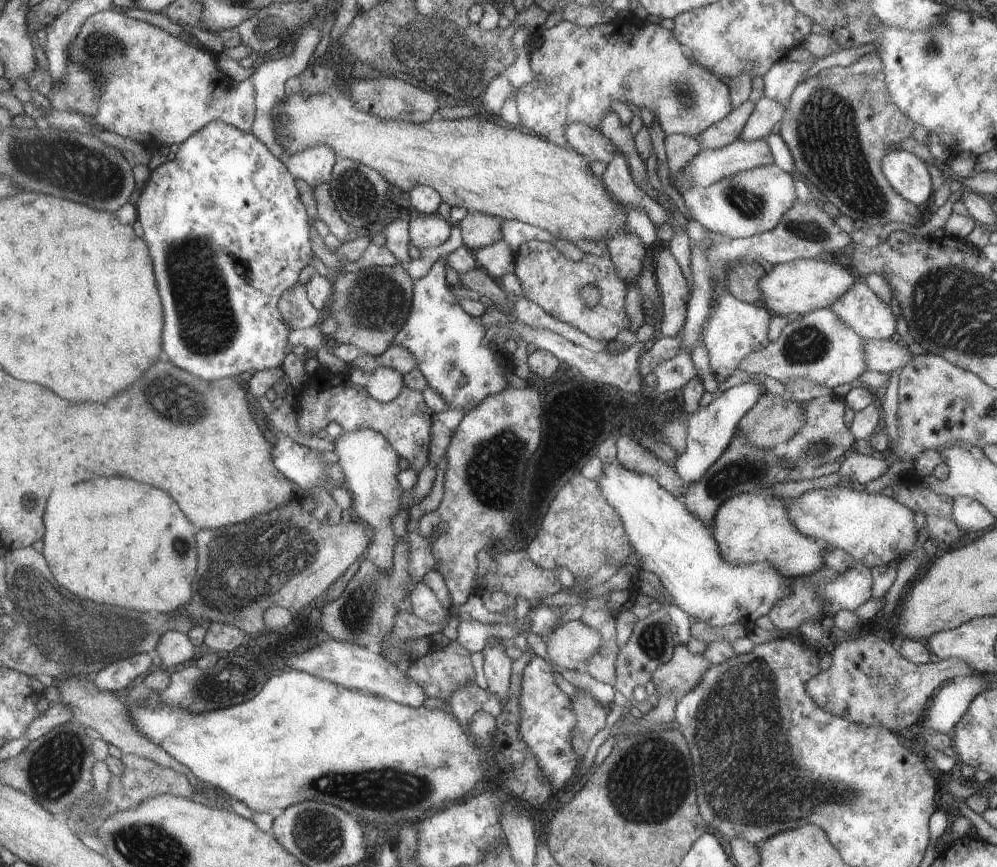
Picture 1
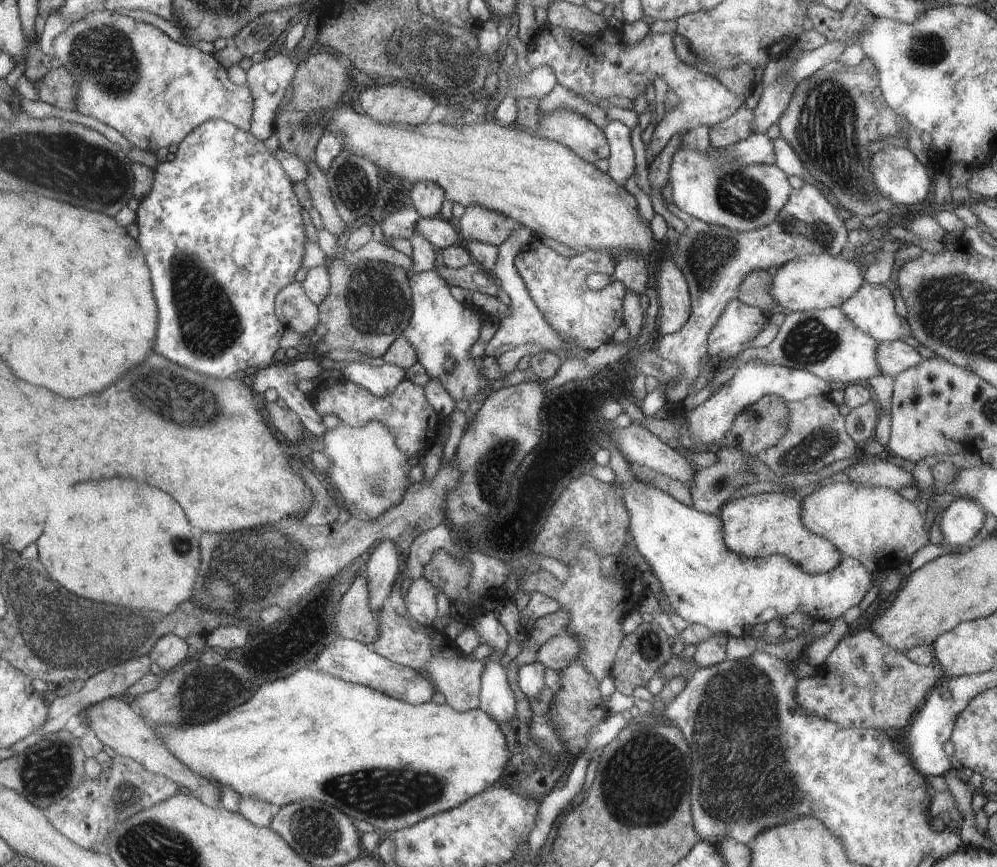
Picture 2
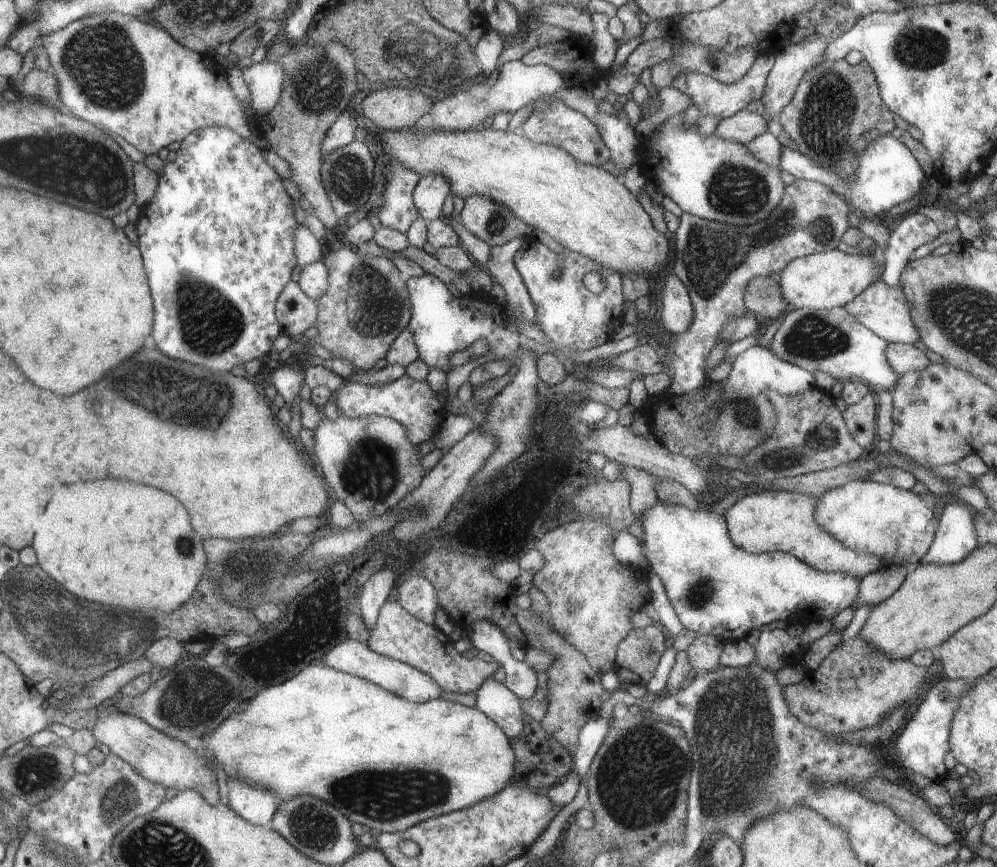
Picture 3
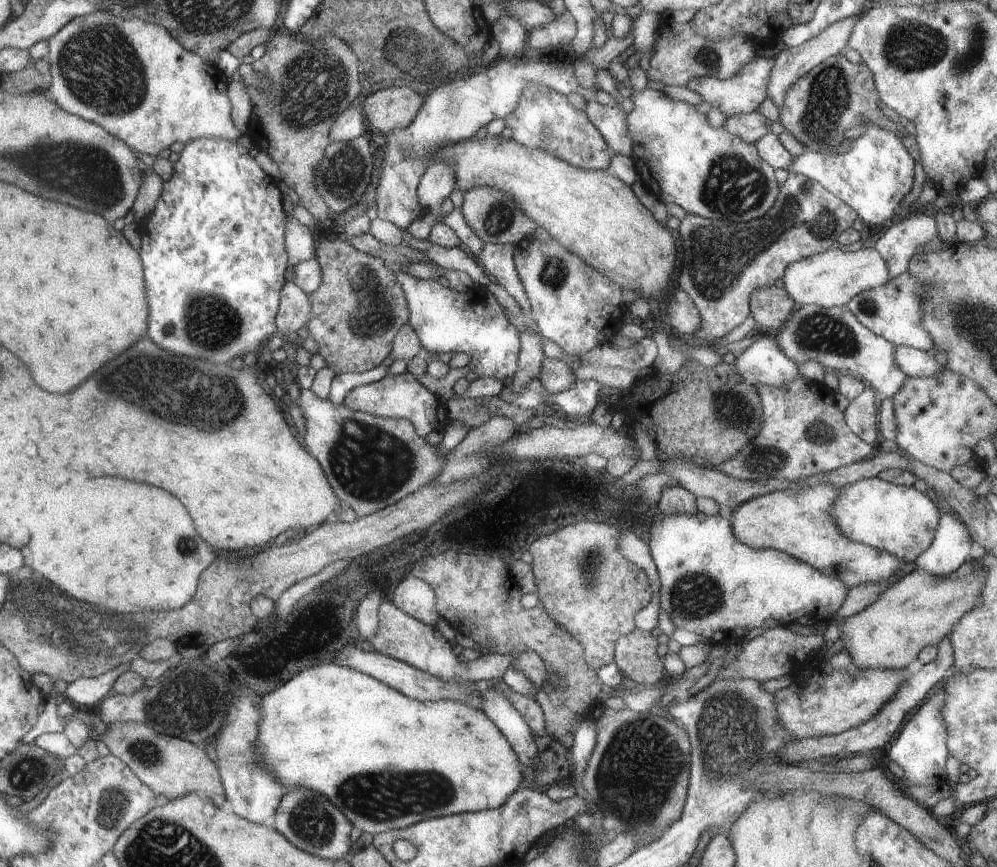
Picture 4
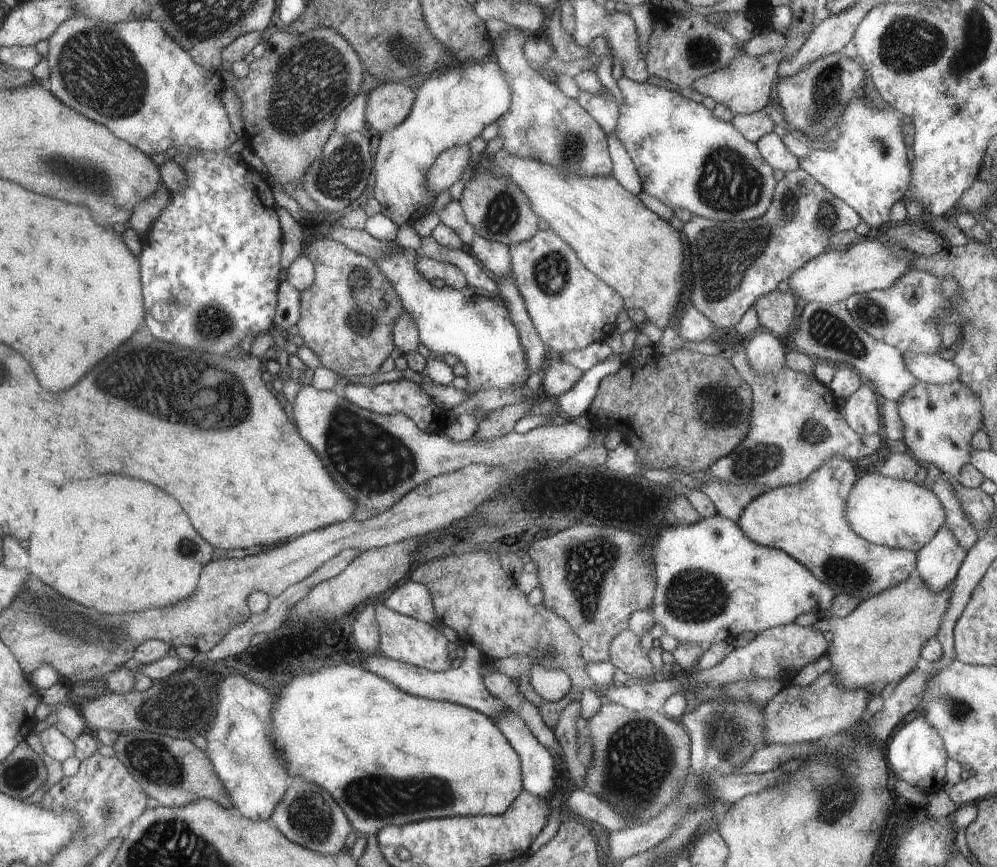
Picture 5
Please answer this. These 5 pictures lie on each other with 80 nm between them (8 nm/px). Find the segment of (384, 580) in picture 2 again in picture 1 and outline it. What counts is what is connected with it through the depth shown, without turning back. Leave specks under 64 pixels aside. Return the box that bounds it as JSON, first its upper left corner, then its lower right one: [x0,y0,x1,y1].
[333,429,403,570]

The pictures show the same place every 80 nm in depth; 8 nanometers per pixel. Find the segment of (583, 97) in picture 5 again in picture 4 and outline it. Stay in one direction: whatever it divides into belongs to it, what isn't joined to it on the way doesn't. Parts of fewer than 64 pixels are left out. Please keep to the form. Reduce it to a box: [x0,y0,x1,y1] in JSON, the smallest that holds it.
[585,97,632,157]

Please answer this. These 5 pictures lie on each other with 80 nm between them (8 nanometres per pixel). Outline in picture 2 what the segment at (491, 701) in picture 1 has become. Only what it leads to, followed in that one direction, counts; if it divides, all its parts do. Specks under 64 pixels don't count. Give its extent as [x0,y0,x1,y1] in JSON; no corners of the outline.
[374,606,484,713]

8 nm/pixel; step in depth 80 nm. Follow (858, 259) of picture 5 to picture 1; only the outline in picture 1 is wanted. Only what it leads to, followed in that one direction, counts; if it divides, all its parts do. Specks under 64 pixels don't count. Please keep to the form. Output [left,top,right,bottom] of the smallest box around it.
[757,259,858,315]

